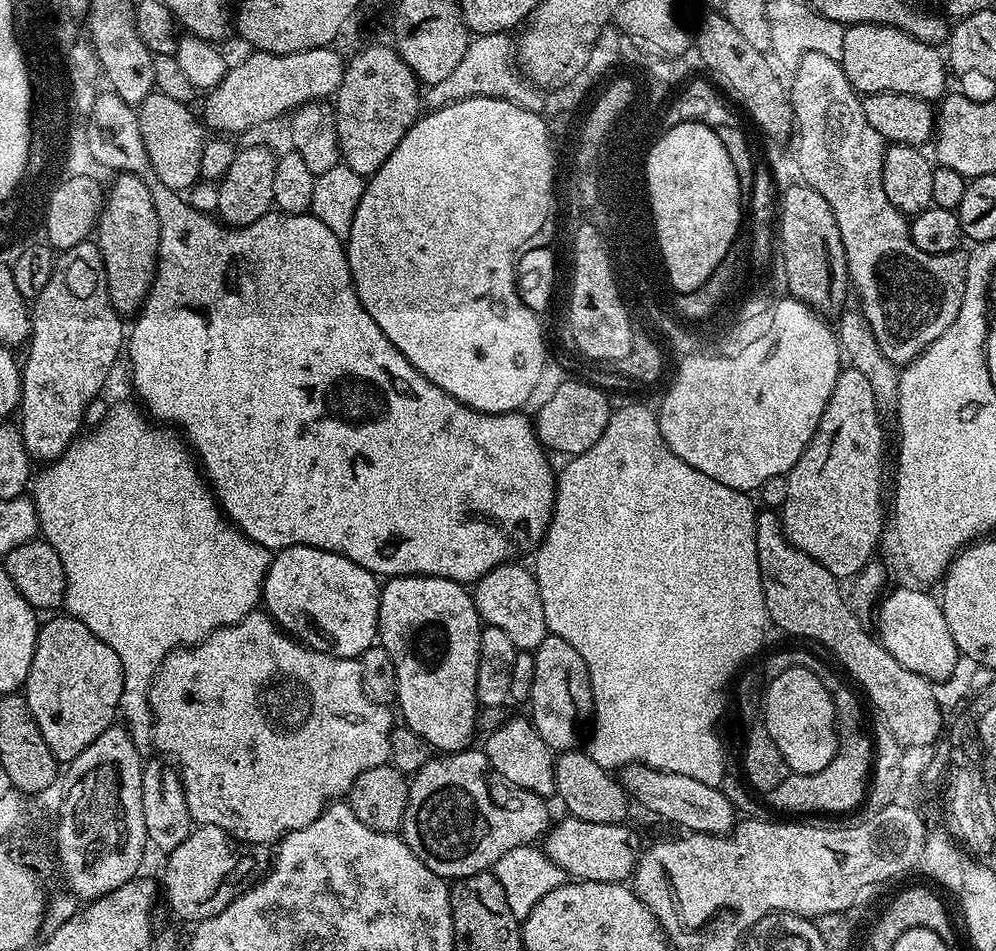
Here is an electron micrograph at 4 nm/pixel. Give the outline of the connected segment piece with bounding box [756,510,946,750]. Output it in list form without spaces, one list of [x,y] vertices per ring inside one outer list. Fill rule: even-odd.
[[[757,511],[756,545],[769,621],[792,636],[805,636],[829,648],[840,659],[839,667],[860,683],[859,691],[864,691],[869,702],[876,707],[878,720],[890,728],[890,733],[905,749],[935,745],[941,739],[940,731],[945,731],[946,724],[944,726],[945,713],[935,700],[933,681],[922,674],[914,674],[914,670],[906,670],[906,666],[891,656],[871,631],[868,633],[864,629],[863,622],[844,601],[841,581],[830,574],[826,566],[795,548],[785,538],[784,523],[775,511]]]

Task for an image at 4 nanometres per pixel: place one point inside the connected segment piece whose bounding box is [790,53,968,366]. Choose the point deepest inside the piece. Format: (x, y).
(908, 297)

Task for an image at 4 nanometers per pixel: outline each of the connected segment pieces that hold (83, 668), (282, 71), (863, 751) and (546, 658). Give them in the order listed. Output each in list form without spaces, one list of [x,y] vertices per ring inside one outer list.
[[[61,614],[39,625],[34,646],[34,658],[30,662],[30,674],[26,678],[22,695],[27,698],[34,722],[53,756],[60,762],[71,762],[94,742],[107,728],[113,727],[118,716],[120,699],[124,693],[124,671],[118,654],[102,642],[82,622],[73,616]]]
[[[325,46],[302,50],[294,54],[270,54],[269,52],[253,51],[252,56],[246,57],[241,64],[233,63],[222,78],[222,82],[205,95],[208,97],[204,100],[203,123],[209,129],[212,127],[216,131],[213,133],[216,134],[248,132],[251,128],[258,127],[259,124],[268,124],[271,120],[278,119],[279,116],[287,117],[303,104],[308,104],[312,100],[324,102],[335,97],[343,80],[346,60],[338,53],[331,52],[332,50],[331,47]]]
[[[867,731],[856,732],[845,740],[843,737],[837,743],[834,758],[826,770],[818,770],[818,774],[793,772],[766,793],[766,800],[780,812],[848,812],[851,808],[859,809],[869,790],[873,757],[873,737]]]
[[[549,634],[534,650],[534,686],[530,701],[533,726],[542,734],[542,742],[559,754],[575,749],[580,736],[576,731],[587,725],[592,718],[592,683],[582,662],[582,654],[562,642],[562,638]]]

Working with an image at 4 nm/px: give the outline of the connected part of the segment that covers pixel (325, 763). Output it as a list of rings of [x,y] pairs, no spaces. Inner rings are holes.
[[[257,610],[237,624],[212,632],[200,644],[177,648],[160,663],[156,676],[148,689],[148,704],[152,708],[152,743],[161,757],[174,762],[184,783],[186,806],[197,825],[209,824],[226,830],[236,840],[249,846],[254,844],[275,845],[294,830],[310,826],[314,818],[324,813],[324,809],[337,798],[343,797],[351,788],[354,778],[374,766],[389,763],[390,738],[394,721],[393,709],[387,704],[375,704],[366,698],[362,690],[362,666],[359,659],[347,660],[341,656],[331,656],[319,652],[288,635],[267,611]]]

